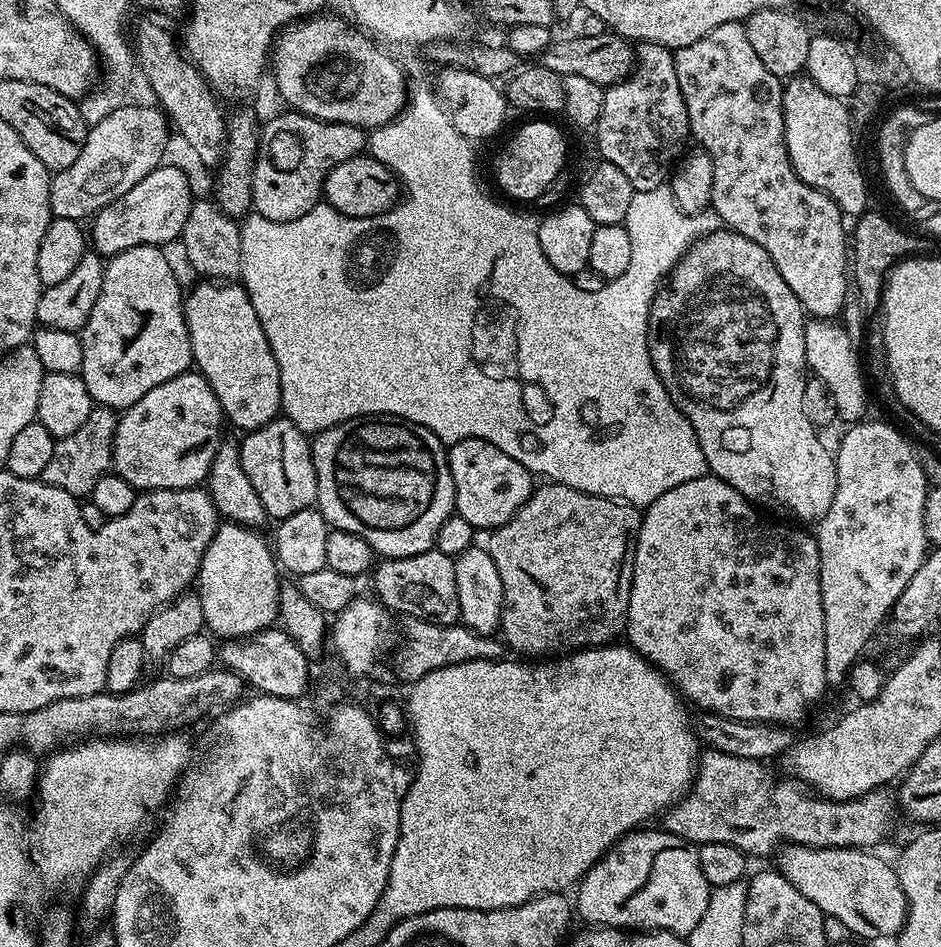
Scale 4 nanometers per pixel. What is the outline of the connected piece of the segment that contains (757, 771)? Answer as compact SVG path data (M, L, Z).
M705 751L699 757L692 786L677 804L663 813L663 831L678 838L686 838L697 846L710 842L726 842L749 857L771 857L785 844L801 844L811 848L862 848L875 849L892 832L898 817L898 804L887 796L887 791L877 790L859 796L856 800L827 800L809 790L799 780L771 772L767 763L750 758L734 758L734 754Z

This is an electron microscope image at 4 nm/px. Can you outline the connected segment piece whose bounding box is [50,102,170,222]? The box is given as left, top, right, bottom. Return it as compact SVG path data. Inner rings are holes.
M125 102L120 105L118 110L114 110L114 114L109 114L108 117L102 119L102 122L89 127L88 137L78 158L74 158L74 163L66 166L66 170L52 176L50 210L53 217L87 221L106 206L110 206L110 202L122 198L122 194L126 194L126 190L134 190L134 186L138 186L138 182L142 182L142 178L146 178L146 174L150 174L160 167L165 159L164 147L168 144L170 121L159 107L149 104Z

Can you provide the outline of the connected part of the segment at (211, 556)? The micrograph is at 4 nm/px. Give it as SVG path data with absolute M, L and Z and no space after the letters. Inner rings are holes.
M224 522L217 527L216 536L210 542L210 546L206 546L206 554L200 563L198 595L202 602L204 623L213 637L243 638L252 636L263 628L273 627L277 623L282 576L278 571L278 561L274 555L273 545L269 541L267 544L260 535L261 533L255 529Z

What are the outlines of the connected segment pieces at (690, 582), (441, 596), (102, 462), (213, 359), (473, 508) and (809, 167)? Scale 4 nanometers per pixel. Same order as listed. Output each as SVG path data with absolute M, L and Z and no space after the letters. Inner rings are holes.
M705 474L694 478L690 482L682 482L682 486L674 486L674 490L666 490L662 498L658 498L652 504L643 509L640 521L640 533L636 539L636 553L634 554L634 566L632 567L632 585L630 586L630 602L628 603L628 622L626 625L627 643L636 651L643 660L655 666L657 672L664 673L668 677L673 688L689 705L697 704L704 712L714 712L717 716L745 720L746 722L758 722L759 724L783 724L793 726L808 712L808 707L826 691L826 626L824 625L824 611L822 610L822 586L820 585L820 555L816 545L816 537L811 531L803 532L800 528L787 528L784 524L775 524L772 520L760 516L761 509L748 500L734 486L722 482L716 476Z
M435 550L406 558L381 559L375 565L370 579L376 583L375 599L389 612L413 620L435 624L454 624L460 619L458 582L454 582L455 559Z
M94 406L90 410L90 415L86 417L85 424L79 430L57 439L54 455L46 465L42 479L50 486L58 486L58 490L66 490L66 494L71 496L91 497L94 482L98 482L98 478L109 475L112 468L112 447L117 419L117 409Z
M200 282L192 293L187 293L184 317L190 334L195 371L204 376L206 382L210 382L210 390L214 390L227 423L231 427L233 424L236 428L244 428L245 433L250 433L277 419L282 412L278 362L274 362L274 350L270 350L270 342L266 342L266 330L262 330L262 322L258 322L258 310L254 310L254 302L250 302L243 283Z
M466 438L447 449L450 474L454 478L454 494L456 495L455 515L466 518L474 530L491 530L505 524L533 494L534 477L522 466L522 462L514 462L510 454L502 454L498 446L486 442L482 438Z
M801 74L784 84L782 110L786 150L798 178L834 198L845 217L863 216L869 207L868 188L864 185L864 176L856 161L856 148L852 145L854 121L849 116L849 105L839 96L818 90L807 75Z

